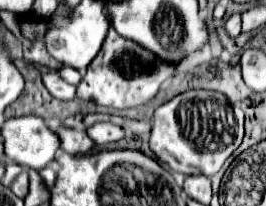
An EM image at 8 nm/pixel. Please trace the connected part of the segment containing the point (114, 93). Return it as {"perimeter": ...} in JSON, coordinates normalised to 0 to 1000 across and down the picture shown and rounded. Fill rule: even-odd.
{"perimeter":[[[417,136],[380,252],[335,311],[327,359],[289,417],[289,476],[342,485],[372,515],[417,515],[417,524],[530,515],[553,505],[598,447],[598,417],[643,369],[643,350],[650,311],[620,311],[613,291],[590,291],[590,272],[560,272],[545,233],[440,175],[440,155],[425,155]]]}

